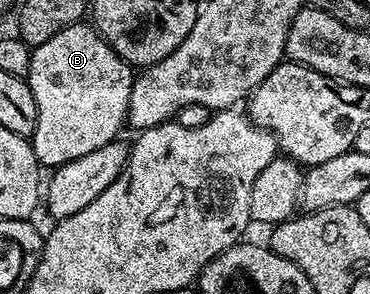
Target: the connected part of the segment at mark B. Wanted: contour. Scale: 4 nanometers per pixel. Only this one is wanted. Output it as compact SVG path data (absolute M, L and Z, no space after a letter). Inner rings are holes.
M79 22L52 34L48 42L33 49L28 83L36 100L38 121L32 137L34 153L39 165L57 166L67 164L92 150L100 150L119 135L126 119L128 98L132 94L135 73L131 65L121 60L112 46L98 33L97 28L86 22Z

